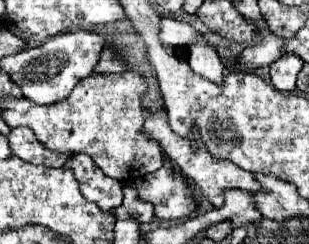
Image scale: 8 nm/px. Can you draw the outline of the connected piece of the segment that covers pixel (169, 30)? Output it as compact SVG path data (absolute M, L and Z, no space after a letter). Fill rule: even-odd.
M161 18L159 22L159 40L167 46L185 46L199 38L201 34L187 22L179 22L173 18Z

